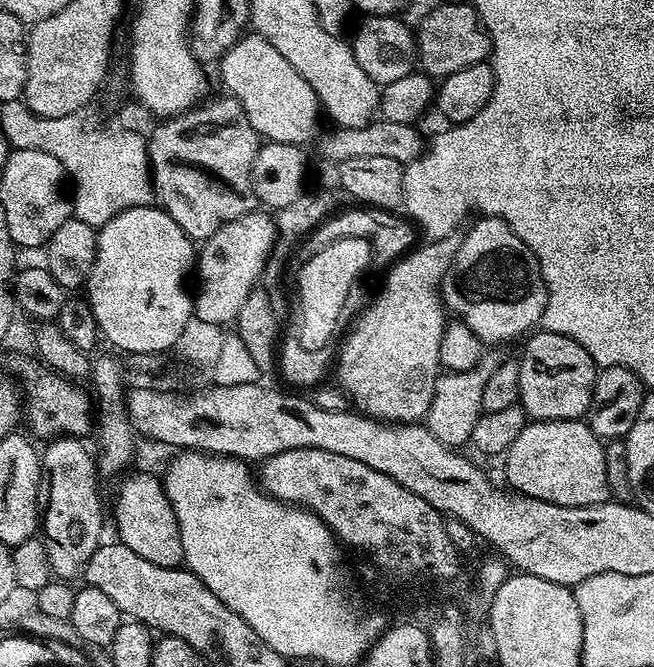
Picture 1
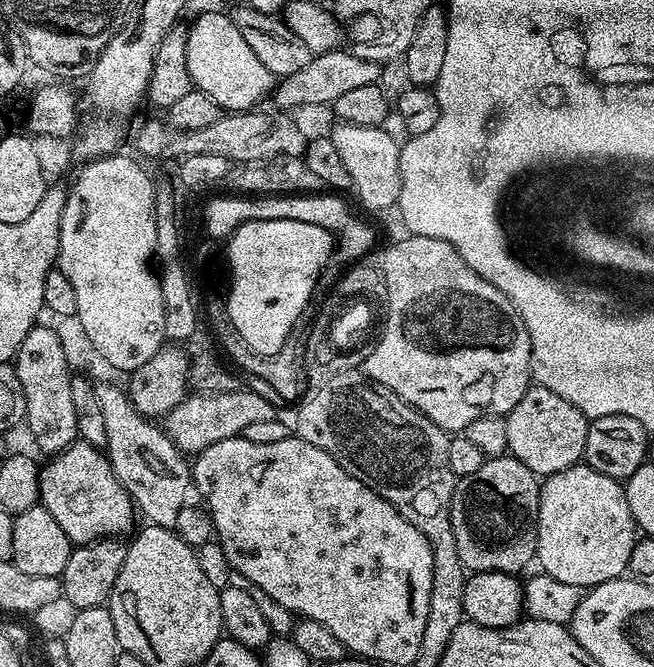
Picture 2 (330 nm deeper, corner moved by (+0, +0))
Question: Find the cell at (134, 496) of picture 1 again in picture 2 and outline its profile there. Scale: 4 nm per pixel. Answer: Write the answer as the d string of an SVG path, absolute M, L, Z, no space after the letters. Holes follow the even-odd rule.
M77 438L65 452L53 455L49 460L52 461L40 469L39 503L50 510L73 545L120 538L125 535L123 532L133 531L136 516L138 520L137 509L101 449Z

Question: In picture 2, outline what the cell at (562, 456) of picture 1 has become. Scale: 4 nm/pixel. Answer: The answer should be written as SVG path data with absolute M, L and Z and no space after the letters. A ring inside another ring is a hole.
M583 462L558 470L558 474L543 477L540 486L540 509L536 531L535 559L540 560L543 575L558 578L581 590L596 587L607 580L619 580L627 573L628 563L638 539L638 529L626 502L624 484L606 474L598 474Z

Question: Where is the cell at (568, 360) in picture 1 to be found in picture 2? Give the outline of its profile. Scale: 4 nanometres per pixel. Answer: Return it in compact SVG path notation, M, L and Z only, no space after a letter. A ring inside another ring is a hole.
M533 383L506 417L508 452L537 478L553 476L583 461L589 423L578 406L570 406L566 398L554 394L545 384Z

